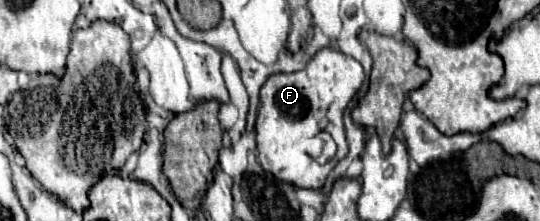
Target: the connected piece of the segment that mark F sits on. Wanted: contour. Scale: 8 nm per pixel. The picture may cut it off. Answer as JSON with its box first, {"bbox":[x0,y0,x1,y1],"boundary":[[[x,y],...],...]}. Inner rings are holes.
{"bbox":[256,48,362,190],"boundary":[[[336,48],[318,50],[300,72],[268,76],[266,84],[260,88],[260,108],[256,118],[260,166],[288,184],[320,190],[330,170],[348,154],[342,112],[356,96],[362,82],[362,64]],[[320,130],[330,132],[338,144],[338,154],[326,164],[318,164],[322,152],[322,142],[318,140]]]}

